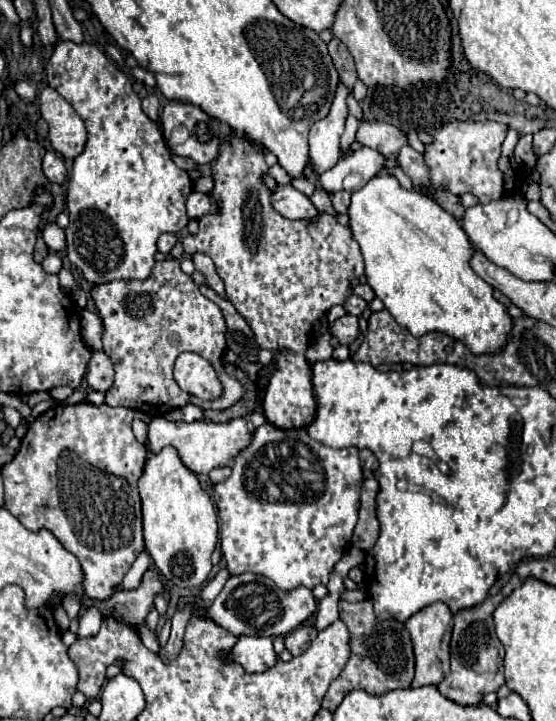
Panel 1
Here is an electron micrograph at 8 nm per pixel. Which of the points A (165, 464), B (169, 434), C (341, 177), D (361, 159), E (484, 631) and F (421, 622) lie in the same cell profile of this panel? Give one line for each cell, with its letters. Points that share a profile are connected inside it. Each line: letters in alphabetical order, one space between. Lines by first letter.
A
B
C D
E
F

